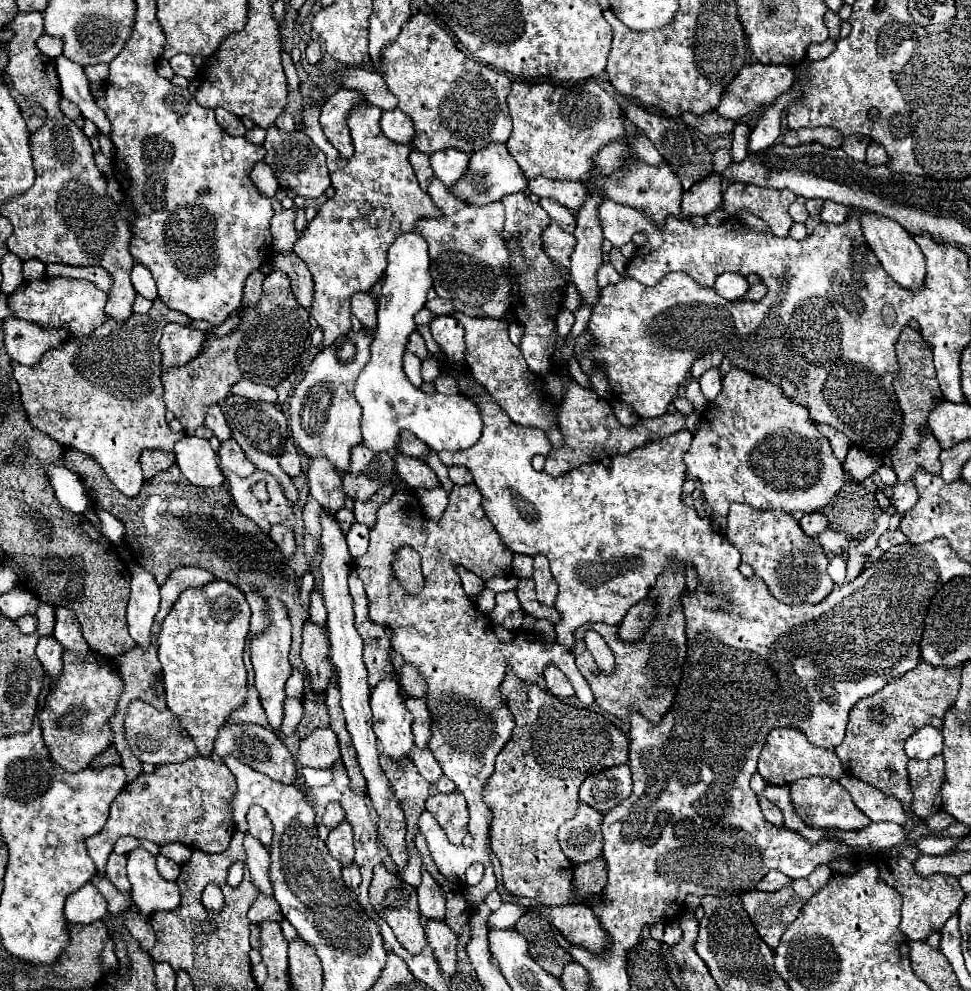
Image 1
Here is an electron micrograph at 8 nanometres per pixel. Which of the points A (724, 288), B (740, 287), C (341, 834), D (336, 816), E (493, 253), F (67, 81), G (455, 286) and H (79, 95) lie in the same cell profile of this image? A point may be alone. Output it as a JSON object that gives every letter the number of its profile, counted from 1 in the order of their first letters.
{"A":1,"B":1,"C":2,"D":3,"E":4,"F":5,"G":4,"H":5}

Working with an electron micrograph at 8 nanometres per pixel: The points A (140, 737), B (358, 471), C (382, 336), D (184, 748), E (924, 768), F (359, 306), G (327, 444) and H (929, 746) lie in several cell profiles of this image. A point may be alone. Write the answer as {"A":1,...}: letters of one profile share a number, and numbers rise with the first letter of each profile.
{"A":1,"B":2,"C":3,"D":1,"E":4,"F":5,"G":6,"H":7}

